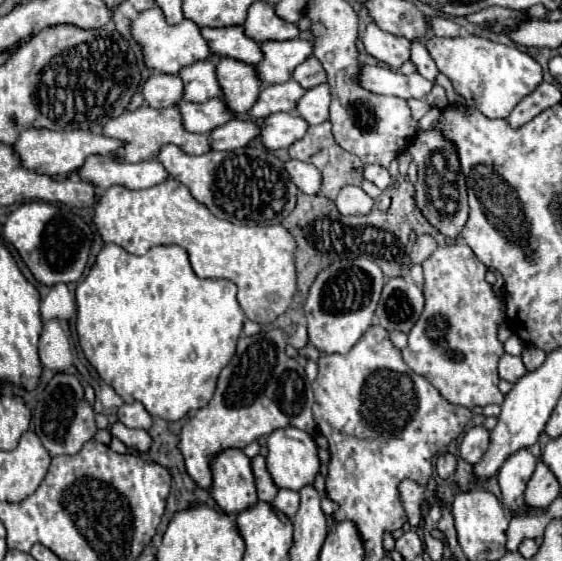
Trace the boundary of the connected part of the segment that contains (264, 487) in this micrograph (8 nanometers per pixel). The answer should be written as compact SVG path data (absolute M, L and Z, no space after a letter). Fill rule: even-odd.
M255 456L251 458L251 468L253 468L253 474L255 474L255 484L257 484L257 494L259 494L259 500L263 502L271 502L277 494L277 486L273 484L267 468L265 468L265 458L263 456Z

